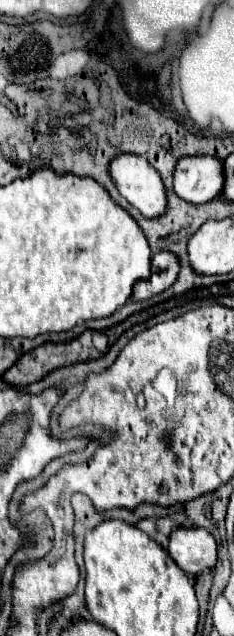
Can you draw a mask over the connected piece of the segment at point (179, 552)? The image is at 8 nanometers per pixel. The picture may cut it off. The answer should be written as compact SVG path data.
M177 527L169 537L171 559L191 577L217 563L217 543L205 527Z

